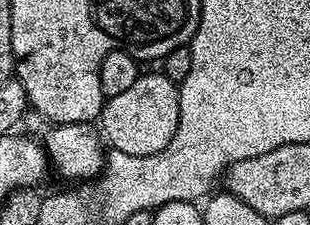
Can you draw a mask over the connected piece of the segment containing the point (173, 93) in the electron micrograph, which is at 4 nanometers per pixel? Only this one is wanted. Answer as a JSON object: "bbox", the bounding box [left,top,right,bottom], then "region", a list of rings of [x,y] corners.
{"bbox":[100,71,180,155],"region":[[[161,71],[143,72],[121,95],[105,98],[100,118],[100,133],[105,144],[115,153],[124,155],[156,155],[172,143],[180,123],[178,85]]]}

